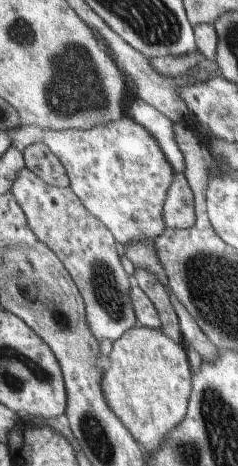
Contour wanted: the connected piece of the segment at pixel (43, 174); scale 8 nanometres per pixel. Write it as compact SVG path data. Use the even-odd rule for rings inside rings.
M32 143L22 151L25 168L49 186L65 188L69 179L59 159L43 143Z

